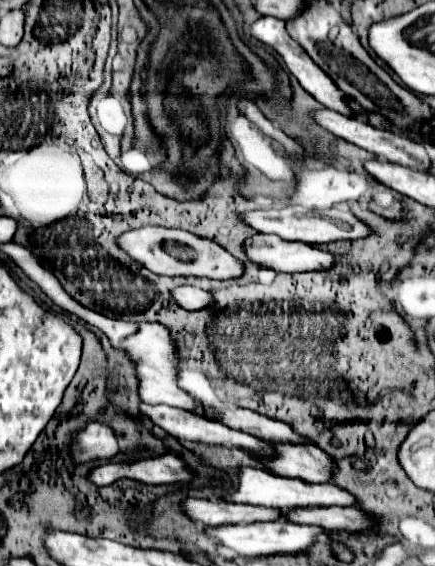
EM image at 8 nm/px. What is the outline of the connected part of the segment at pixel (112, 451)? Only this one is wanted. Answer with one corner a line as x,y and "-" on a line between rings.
91,423
83,433
79,433
79,443
73,445
73,459
77,463
91,461
91,459
105,459
117,455
119,443
113,435
113,431
105,425

